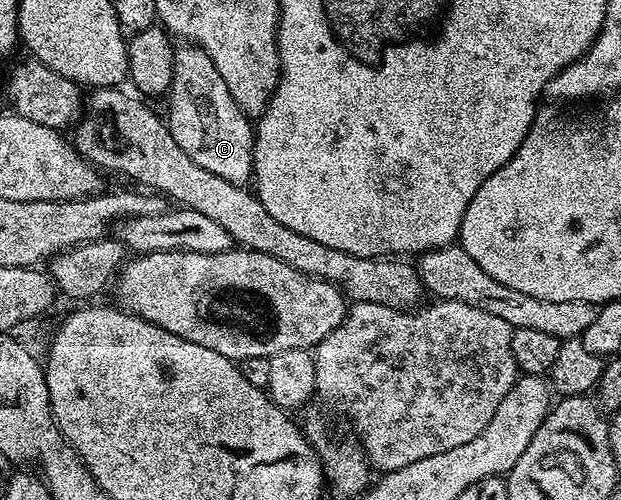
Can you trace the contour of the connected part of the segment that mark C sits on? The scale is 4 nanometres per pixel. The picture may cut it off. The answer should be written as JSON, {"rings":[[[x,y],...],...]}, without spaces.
{"rings":[[[190,42],[182,46],[175,50],[175,73],[169,89],[171,105],[165,111],[167,129],[173,134],[173,142],[177,142],[201,170],[209,170],[209,174],[217,174],[217,178],[225,178],[225,182],[246,185],[255,167],[252,121],[239,109],[237,102],[233,102],[233,94],[229,94],[225,78],[217,74],[213,58]]]}

